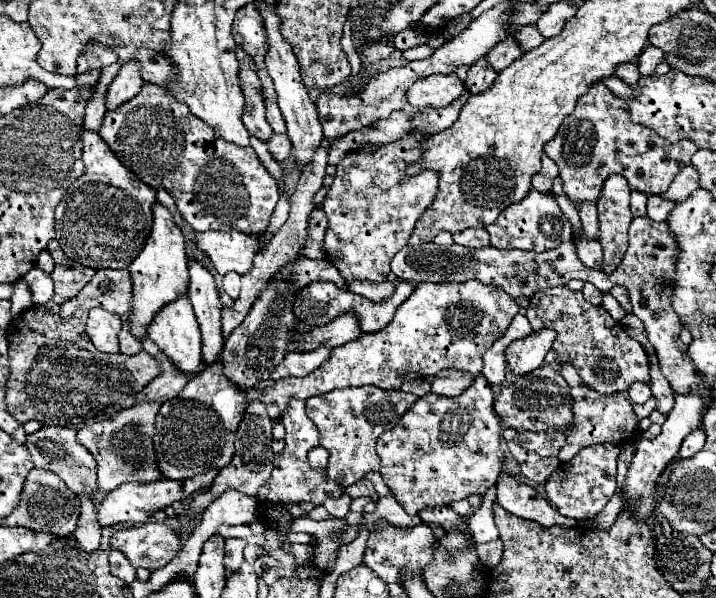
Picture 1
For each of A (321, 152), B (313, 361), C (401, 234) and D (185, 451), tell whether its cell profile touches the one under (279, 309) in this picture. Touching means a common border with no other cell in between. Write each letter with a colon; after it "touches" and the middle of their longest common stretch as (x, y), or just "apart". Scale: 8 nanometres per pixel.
A: touches (258, 297)
B: touches (278, 363)
C: touches (338, 270)
D: touches (230, 379)

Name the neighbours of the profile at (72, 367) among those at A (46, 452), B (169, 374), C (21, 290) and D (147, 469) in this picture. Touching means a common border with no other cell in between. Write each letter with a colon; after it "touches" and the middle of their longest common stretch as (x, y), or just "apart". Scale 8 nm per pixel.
A: touches (60, 426)
B: touches (151, 378)
C: touches (21, 313)
D: touches (105, 419)

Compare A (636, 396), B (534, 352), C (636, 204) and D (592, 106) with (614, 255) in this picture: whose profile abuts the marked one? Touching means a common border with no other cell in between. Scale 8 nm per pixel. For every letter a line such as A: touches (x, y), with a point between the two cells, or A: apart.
A: apart
B: apart
C: touches (629, 203)
D: touches (612, 175)

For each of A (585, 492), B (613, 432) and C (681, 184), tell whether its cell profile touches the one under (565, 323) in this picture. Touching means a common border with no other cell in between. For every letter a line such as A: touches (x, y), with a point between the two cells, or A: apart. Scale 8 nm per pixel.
A: apart
B: touches (587, 385)
C: apart

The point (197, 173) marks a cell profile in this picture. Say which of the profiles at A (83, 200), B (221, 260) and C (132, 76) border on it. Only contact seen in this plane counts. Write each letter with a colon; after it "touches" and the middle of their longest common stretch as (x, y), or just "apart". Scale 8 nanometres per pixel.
A: touches (123, 164)
B: touches (227, 229)
C: touches (127, 101)

